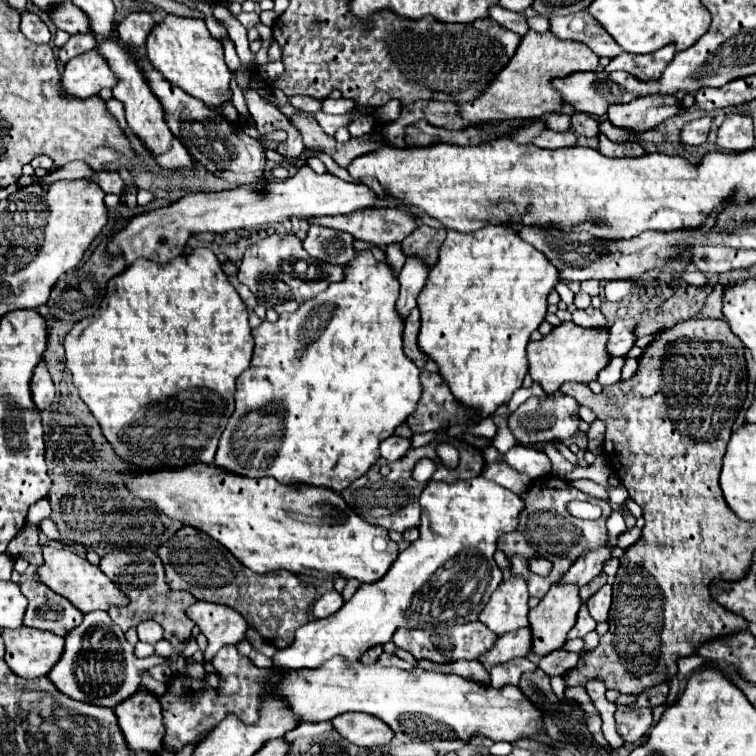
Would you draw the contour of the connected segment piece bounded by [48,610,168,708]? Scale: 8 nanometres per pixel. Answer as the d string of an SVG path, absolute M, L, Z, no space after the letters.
M90 612L84 614L80 626L66 634L66 648L54 670L50 670L48 678L52 684L72 700L116 708L120 702L130 698L140 686L140 670L152 668L158 664L166 664L166 658L150 656L146 660L138 660L134 656L134 648L126 642L124 632L108 612Z

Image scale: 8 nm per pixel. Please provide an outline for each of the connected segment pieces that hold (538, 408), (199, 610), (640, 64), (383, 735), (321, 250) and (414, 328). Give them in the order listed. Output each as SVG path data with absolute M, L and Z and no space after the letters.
M558 394L554 400L542 400L542 398L538 400L536 396L532 396L508 416L508 428L514 434L514 438L522 444L566 440L578 430L576 416L578 416L578 402L574 402L574 398L570 396Z
M194 602L186 610L188 618L206 636L207 648L202 663L211 661L224 644L238 644L246 638L248 622L230 606L218 606L212 602Z
M676 44L664 46L664 48L650 52L650 54L622 52L620 56L612 58L604 70L606 72L624 70L624 72L634 74L636 78L642 78L642 80L658 80L674 56L676 56Z
M346 712L334 718L332 726L342 738L364 748L384 746L394 736L394 732L380 718L374 718L362 712Z
M314 224L310 226L308 236L302 244L312 258L330 264L346 264L354 258L354 236L340 230L330 230Z
M412 310L404 326L404 350L406 350L406 356L410 356L412 360L426 362L428 356L418 348L418 332L420 332L420 312Z

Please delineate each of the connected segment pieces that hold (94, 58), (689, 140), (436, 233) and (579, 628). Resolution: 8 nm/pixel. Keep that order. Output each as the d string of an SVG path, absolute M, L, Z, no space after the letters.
M90 50L86 54L80 54L78 58L72 58L66 62L62 72L62 96L74 96L78 100L90 98L98 94L102 88L114 86L114 74L102 62L102 56L96 50Z
M698 118L698 120L692 120L690 124L686 124L680 132L680 142L686 144L686 146L700 146L708 132L710 132L710 124L712 124L712 118Z
M418 226L408 238L402 242L404 254L420 254L428 266L434 266L438 260L438 248L446 240L444 228L432 228L432 226Z
M582 604L582 606L580 606L580 612L578 612L578 620L576 620L574 628L568 632L568 638L570 638L570 640L572 640L572 638L584 638L584 636L586 636L588 632L592 632L594 628L596 628L596 622L594 622L594 618L590 616L586 604Z

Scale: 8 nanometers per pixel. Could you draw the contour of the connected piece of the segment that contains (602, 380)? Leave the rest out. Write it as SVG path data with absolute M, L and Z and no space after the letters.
M612 358L612 360L608 362L608 366L598 372L596 382L602 384L602 386L618 382L618 380L620 380L620 370L622 370L622 366L624 366L624 358Z

